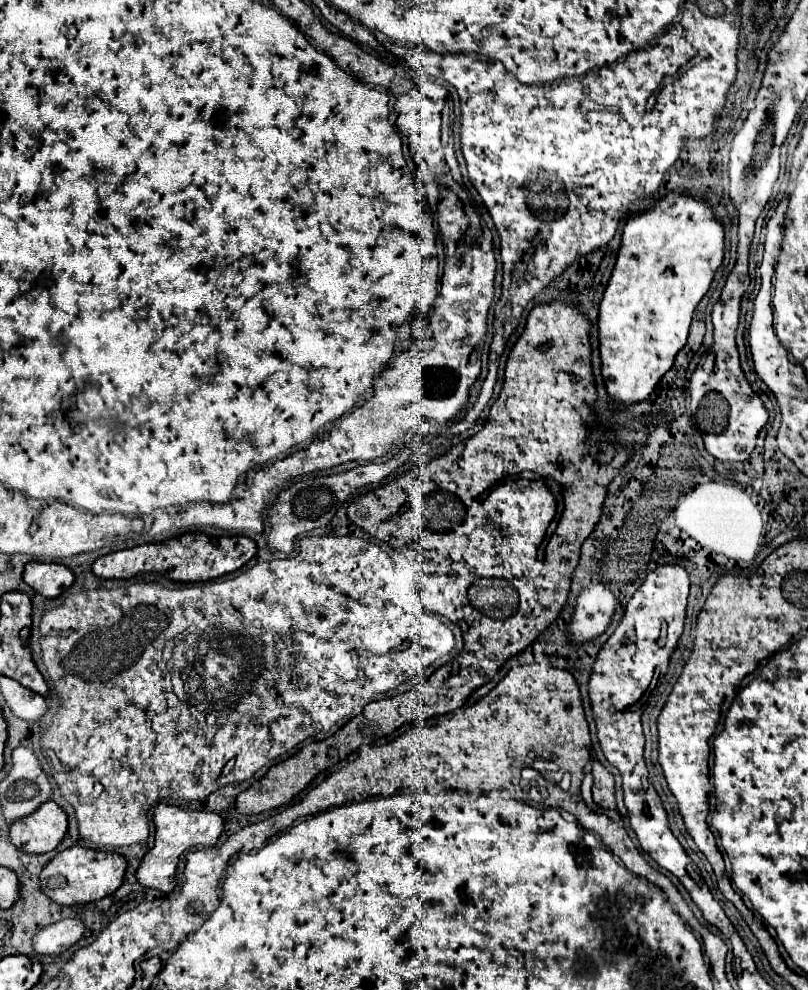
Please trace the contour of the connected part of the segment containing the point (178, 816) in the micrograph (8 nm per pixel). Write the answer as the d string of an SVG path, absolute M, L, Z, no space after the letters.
M158 803L154 811L154 823L156 823L156 843L144 855L142 865L136 871L136 879L146 887L170 893L176 887L176 869L180 855L192 847L214 847L224 829L224 819L214 811Z

